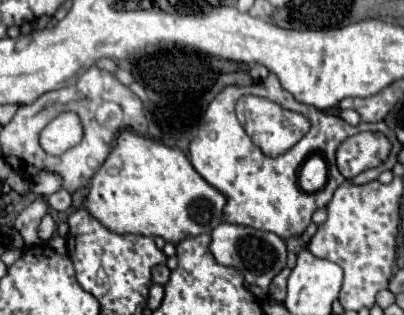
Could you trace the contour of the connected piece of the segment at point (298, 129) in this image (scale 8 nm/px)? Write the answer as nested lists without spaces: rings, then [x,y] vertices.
[[[259,96],[239,98],[235,112],[237,112],[237,118],[239,118],[241,126],[249,134],[249,138],[261,148],[263,154],[267,154],[271,158],[287,152],[291,146],[295,146],[309,132],[309,120],[303,114],[285,110],[279,104],[275,104],[271,100],[265,100],[265,98],[259,98]]]

